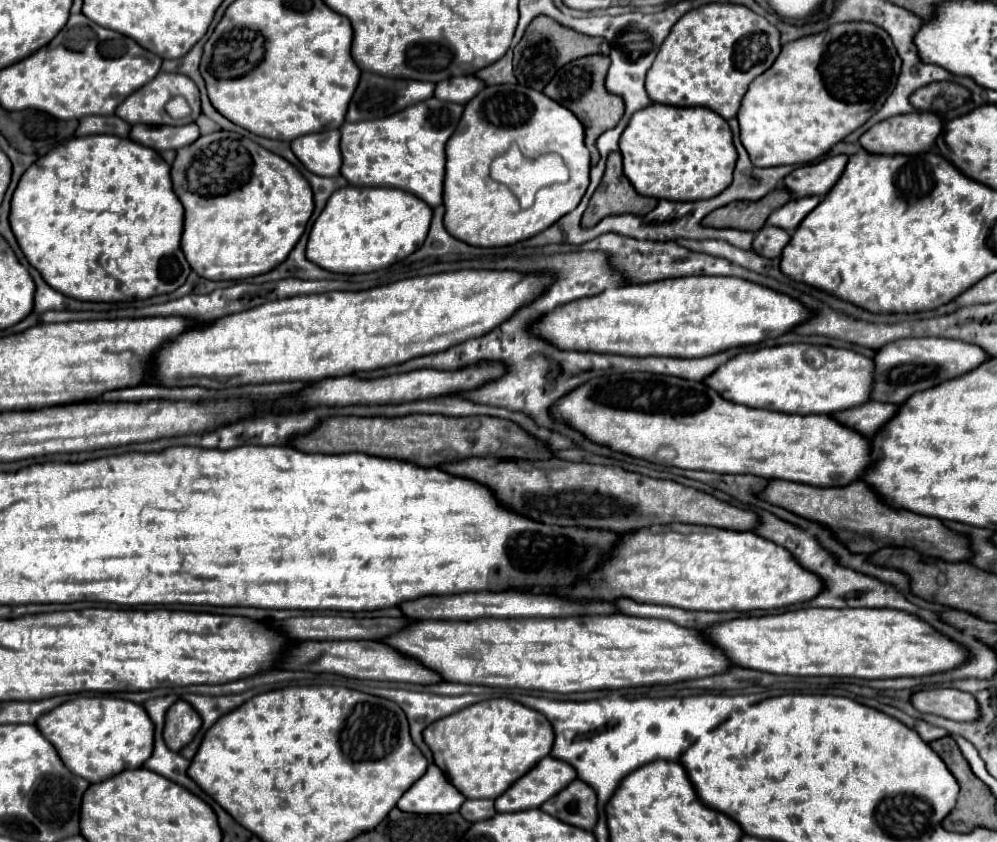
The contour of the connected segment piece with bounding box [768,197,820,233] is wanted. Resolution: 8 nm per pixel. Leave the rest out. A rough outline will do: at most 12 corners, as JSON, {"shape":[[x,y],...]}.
{"shape":[[818,197],[792,199],[768,217],[768,225],[796,231]]}

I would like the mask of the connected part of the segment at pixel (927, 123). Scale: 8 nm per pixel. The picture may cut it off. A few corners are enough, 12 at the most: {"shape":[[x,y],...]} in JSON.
{"shape":[[898,115],[860,137],[874,155],[918,155],[934,149],[942,119]]}

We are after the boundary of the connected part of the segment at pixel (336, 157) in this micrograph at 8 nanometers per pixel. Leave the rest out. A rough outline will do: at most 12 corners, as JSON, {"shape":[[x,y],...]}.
{"shape":[[340,131],[292,141],[302,165],[322,177],[340,173]]}

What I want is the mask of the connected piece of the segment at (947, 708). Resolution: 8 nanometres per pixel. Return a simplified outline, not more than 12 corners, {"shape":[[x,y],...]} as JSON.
{"shape":[[924,689],[910,697],[920,713],[952,721],[978,717],[978,703],[958,689]]}

